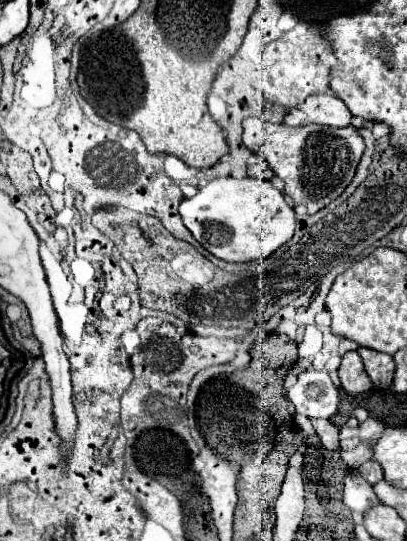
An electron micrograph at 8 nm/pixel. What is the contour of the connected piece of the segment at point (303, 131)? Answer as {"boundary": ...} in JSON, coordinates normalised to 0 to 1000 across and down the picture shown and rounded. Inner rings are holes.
{"boundary":[[[604,218],[595,233],[600,266],[644,288],[644,296],[698,336],[698,359],[727,377],[747,377],[757,396],[791,388],[845,355],[845,348],[865,336],[894,285],[894,255],[870,233],[811,237],[752,229],[722,237],[703,229],[663,229],[644,218]]]}

